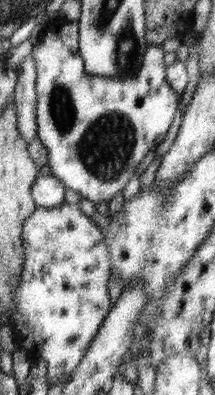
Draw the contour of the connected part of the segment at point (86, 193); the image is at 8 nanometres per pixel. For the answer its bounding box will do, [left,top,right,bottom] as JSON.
[31,21,178,203]

